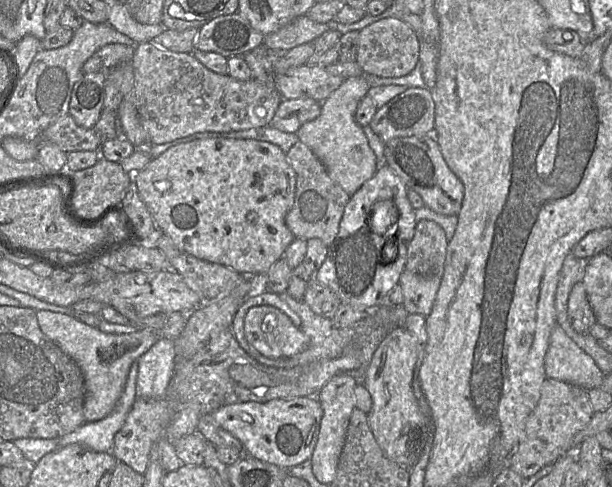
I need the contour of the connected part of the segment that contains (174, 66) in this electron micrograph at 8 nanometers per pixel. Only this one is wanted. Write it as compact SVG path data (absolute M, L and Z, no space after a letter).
M154 42L138 43L134 47L131 64L134 71L134 90L140 121L149 135L150 144L164 144L201 132L230 132L271 125L282 97L275 87L275 73L306 64L314 52L313 43L305 43L279 54L272 65L273 86L255 80L237 80L205 67L193 53L174 52L158 47Z

